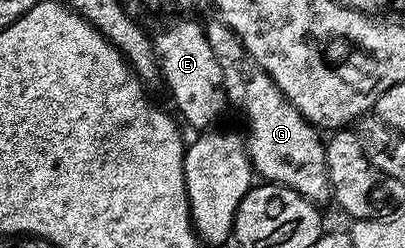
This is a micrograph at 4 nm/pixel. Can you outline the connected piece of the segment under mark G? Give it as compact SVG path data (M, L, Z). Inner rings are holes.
M214 19L205 22L204 28L208 47L212 47L216 63L220 63L227 102L246 116L247 133L244 133L244 140L253 172L263 182L288 187L315 203L329 202L332 194L326 166L326 147L323 138L318 138L319 130L304 120L292 103L288 103L284 91L280 91L280 87L272 83L268 71L264 71L264 67L260 67L260 63L248 55L244 43L240 43L236 31L232 31L228 23Z

